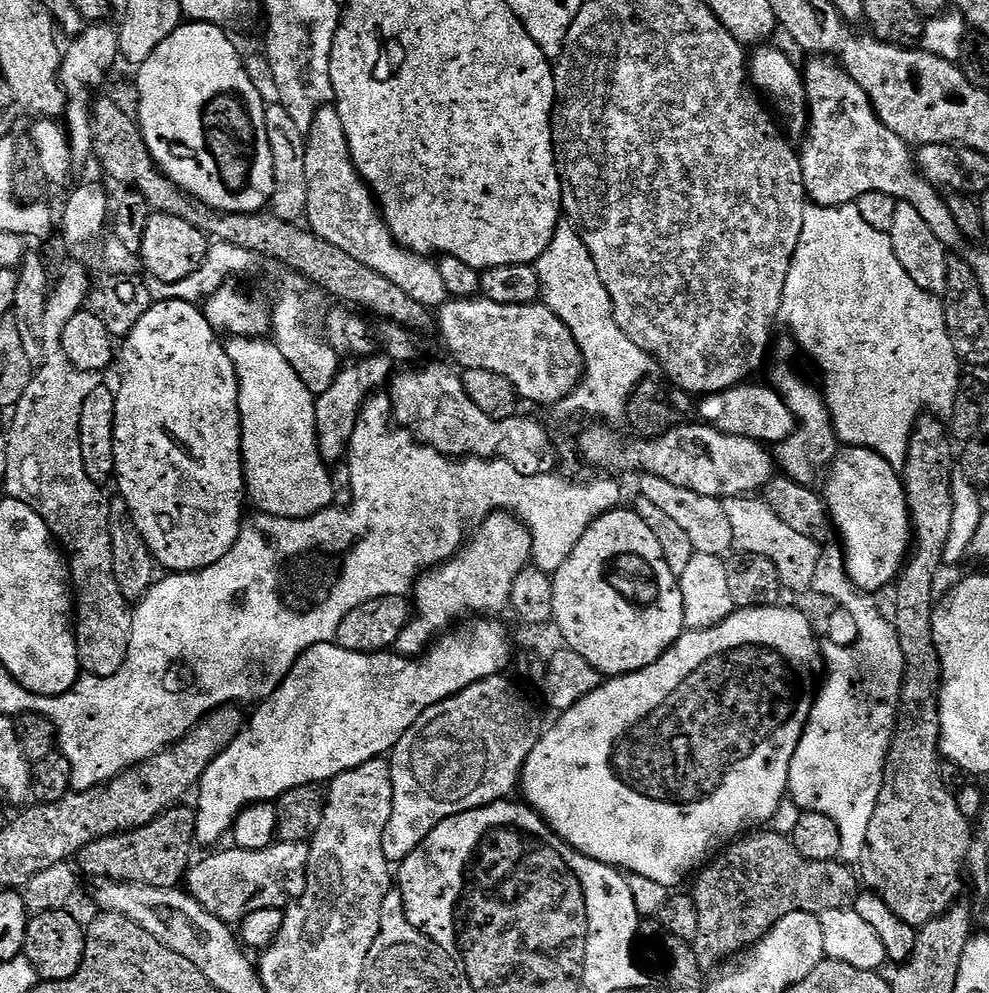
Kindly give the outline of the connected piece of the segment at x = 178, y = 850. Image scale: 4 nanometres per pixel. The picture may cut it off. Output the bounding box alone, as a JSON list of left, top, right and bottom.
[79,807,196,888]

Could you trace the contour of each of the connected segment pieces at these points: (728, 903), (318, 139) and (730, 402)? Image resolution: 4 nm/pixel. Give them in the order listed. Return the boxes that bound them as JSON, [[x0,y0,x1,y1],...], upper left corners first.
[[690,830,860,970],[304,106,450,310],[699,382,796,446]]

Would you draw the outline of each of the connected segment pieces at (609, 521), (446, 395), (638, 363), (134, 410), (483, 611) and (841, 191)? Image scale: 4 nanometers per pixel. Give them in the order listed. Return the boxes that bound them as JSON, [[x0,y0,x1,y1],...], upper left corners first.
[[552,506,686,678],[390,364,552,476],[534,222,654,422],[114,301,246,573],[394,512,532,657],[799,58,962,250]]

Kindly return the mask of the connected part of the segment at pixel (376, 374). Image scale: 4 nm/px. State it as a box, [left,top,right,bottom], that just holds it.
[316,355,393,466]

